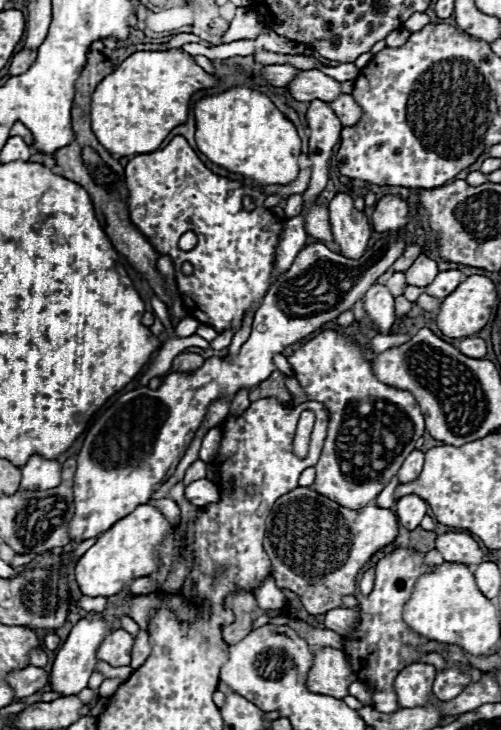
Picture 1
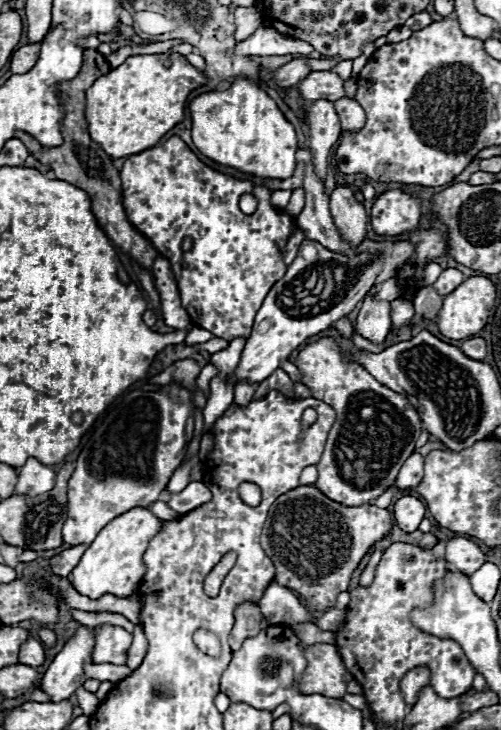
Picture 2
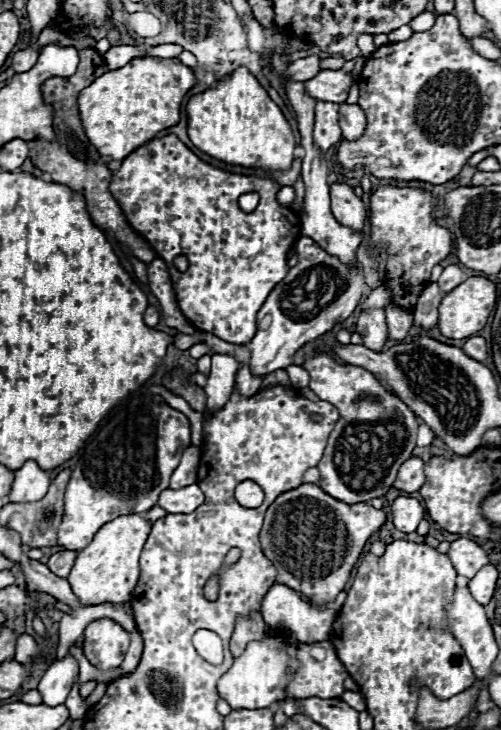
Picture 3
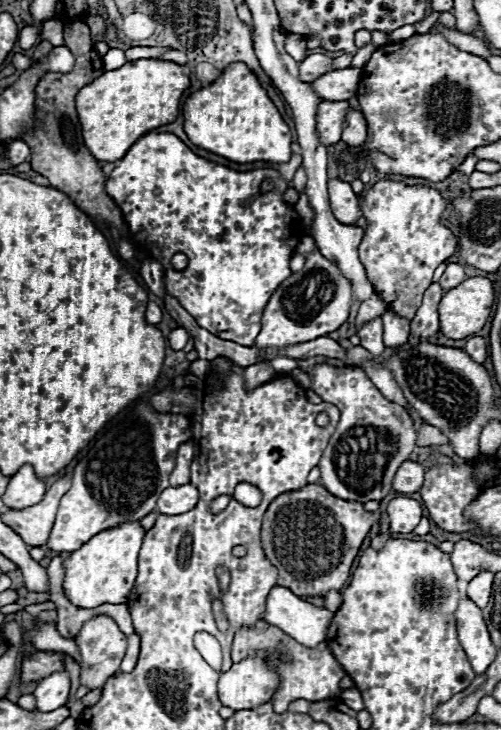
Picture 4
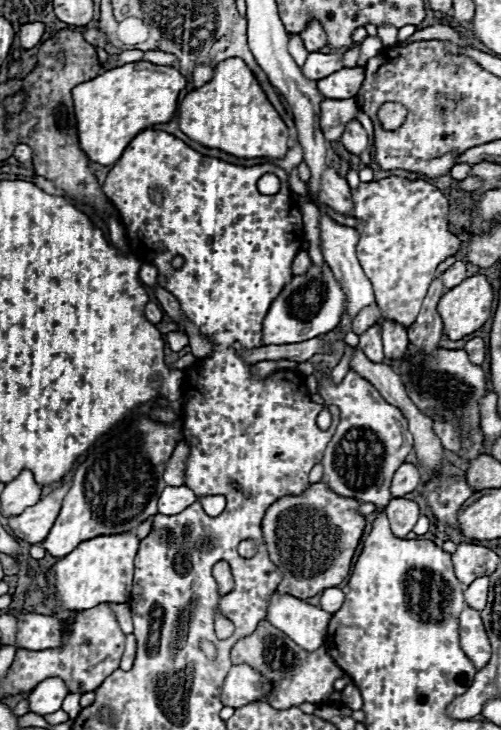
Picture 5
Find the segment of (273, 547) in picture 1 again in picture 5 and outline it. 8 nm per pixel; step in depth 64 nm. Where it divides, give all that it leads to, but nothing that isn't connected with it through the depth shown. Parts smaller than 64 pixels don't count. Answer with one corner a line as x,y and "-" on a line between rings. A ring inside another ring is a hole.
324,482
312,484
300,496
284,496
268,508
268,512
262,520
262,532
264,532
270,560
274,564
278,564
284,572
284,580
278,586
280,594
290,594
290,596
306,600
306,598
312,598
312,596
324,592
326,588
338,586
350,574
352,556
354,556
354,550
356,550
356,546
362,538
364,526
366,526
364,518
358,516
356,510
358,510
358,502
354,498
338,496

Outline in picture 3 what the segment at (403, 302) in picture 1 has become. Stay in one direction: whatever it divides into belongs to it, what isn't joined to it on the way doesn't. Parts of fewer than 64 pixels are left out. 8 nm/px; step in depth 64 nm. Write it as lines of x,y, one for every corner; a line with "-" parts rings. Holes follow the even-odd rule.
394,304
386,306
386,324
390,340
404,340
412,328
412,314

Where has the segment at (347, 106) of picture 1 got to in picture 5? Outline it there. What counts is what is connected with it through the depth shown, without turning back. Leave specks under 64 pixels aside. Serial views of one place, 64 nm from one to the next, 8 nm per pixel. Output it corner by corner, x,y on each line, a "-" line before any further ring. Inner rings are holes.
352,120
352,122
346,126
340,142
346,146
346,150
348,150
350,154
360,156
360,154
368,148
368,134
366,134
366,130
362,128
362,124
360,124
358,120

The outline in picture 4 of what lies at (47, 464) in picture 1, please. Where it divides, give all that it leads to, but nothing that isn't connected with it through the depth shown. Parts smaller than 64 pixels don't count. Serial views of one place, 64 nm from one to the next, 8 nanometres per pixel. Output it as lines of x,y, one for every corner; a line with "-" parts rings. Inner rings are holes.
30,464
22,466
12,478
2,494
6,508
28,508
30,504
38,504
44,498
46,484
34,474

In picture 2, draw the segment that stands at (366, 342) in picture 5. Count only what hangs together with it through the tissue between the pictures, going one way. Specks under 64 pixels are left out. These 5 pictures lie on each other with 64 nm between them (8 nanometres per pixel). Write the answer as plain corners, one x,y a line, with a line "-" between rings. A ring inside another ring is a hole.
368,292
356,322
356,332
374,344
382,344
390,332
390,302
376,302
374,292

